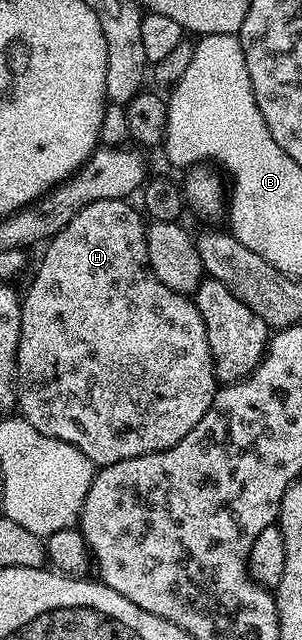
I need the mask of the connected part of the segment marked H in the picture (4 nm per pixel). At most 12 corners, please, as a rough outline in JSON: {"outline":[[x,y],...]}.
{"outline":[[92,201],[26,295],[16,407],[99,468],[220,380],[144,215]]}

